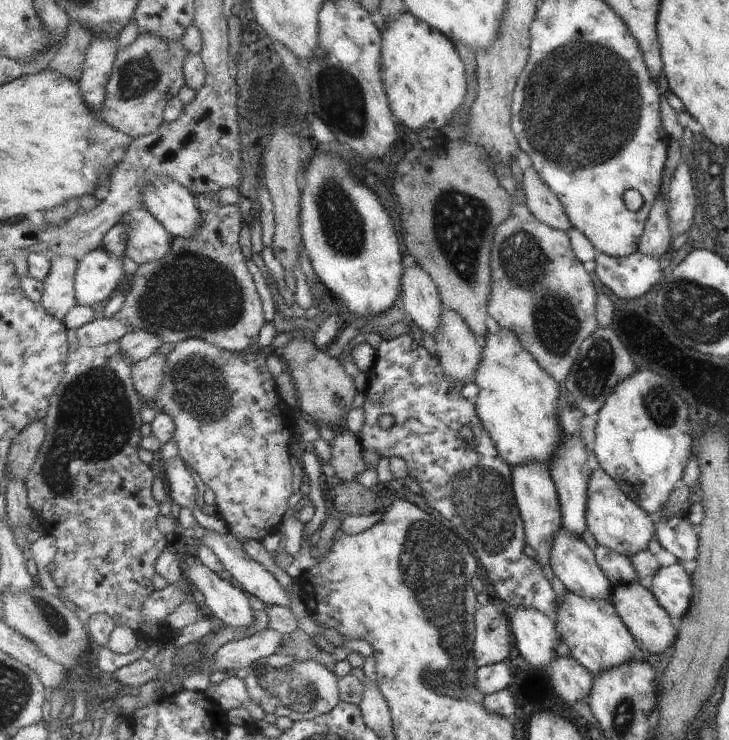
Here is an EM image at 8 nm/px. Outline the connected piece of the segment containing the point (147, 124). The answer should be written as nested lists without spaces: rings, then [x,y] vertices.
[[[194,24],[185,30],[181,40],[167,42],[153,34],[141,34],[126,48],[117,53],[112,76],[106,86],[103,118],[115,128],[134,139],[157,132],[165,122],[167,104],[186,84],[183,60],[187,54],[201,54],[203,37]]]

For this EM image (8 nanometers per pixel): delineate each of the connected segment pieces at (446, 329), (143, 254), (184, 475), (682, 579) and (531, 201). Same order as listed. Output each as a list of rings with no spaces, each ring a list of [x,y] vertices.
[[[445,306],[442,310],[442,324],[434,336],[438,358],[442,362],[445,372],[449,374],[458,387],[462,388],[469,382],[474,382],[474,378],[483,363],[484,348],[477,344],[470,326],[463,321],[457,312],[454,312],[453,309],[447,309]]]
[[[144,206],[126,213],[122,221],[128,225],[129,236],[125,256],[138,266],[158,262],[169,255],[173,236]]]
[[[172,439],[162,446],[159,456],[160,464],[164,468],[165,487],[169,488],[169,501],[178,504],[182,509],[193,509],[197,502],[197,482],[191,472],[185,468],[180,457],[179,446]]]
[[[678,562],[664,568],[659,567],[649,586],[658,604],[666,610],[671,619],[679,621],[685,610],[690,608],[689,598],[691,594],[694,595],[694,590],[691,590],[689,574]]]
[[[535,167],[523,171],[522,188],[526,196],[526,206],[530,212],[545,225],[562,232],[569,232],[573,227],[559,198],[541,179]]]

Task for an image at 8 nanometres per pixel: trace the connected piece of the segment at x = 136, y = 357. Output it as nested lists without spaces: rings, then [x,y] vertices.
[[[137,330],[128,333],[120,341],[120,348],[124,356],[131,360],[131,364],[137,364],[156,355],[163,344],[164,341],[155,334]]]

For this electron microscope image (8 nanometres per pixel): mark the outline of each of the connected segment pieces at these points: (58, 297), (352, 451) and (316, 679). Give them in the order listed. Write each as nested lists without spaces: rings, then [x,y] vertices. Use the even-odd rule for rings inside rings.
[[[59,254],[50,260],[50,273],[45,279],[46,288],[40,303],[57,320],[65,322],[65,316],[78,305],[75,277],[80,259],[73,254]]]
[[[343,424],[335,429],[335,438],[330,446],[330,463],[336,472],[335,475],[342,481],[355,481],[359,474],[367,470],[363,460],[362,443]]]
[[[272,655],[264,657],[248,669],[244,682],[251,699],[266,713],[303,721],[331,713],[341,702],[338,678],[325,666],[314,661],[299,661]]]

